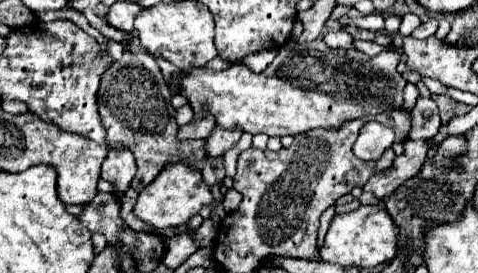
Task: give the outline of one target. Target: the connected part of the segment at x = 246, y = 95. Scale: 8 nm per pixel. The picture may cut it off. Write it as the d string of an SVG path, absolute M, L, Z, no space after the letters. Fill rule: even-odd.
M322 38L302 44L294 50L282 48L274 62L260 74L254 74L246 66L230 66L228 70L214 72L208 68L190 68L190 72L182 78L180 94L190 100L190 106L196 114L204 112L204 106L216 116L216 124L228 130L240 128L248 134L268 134L268 136L296 136L310 132L314 128L340 128L342 124L362 118L362 116L376 116L382 112L398 110L404 104L404 86L406 80L398 72L400 54L382 50L378 56L370 58L364 52L354 48L330 48Z

